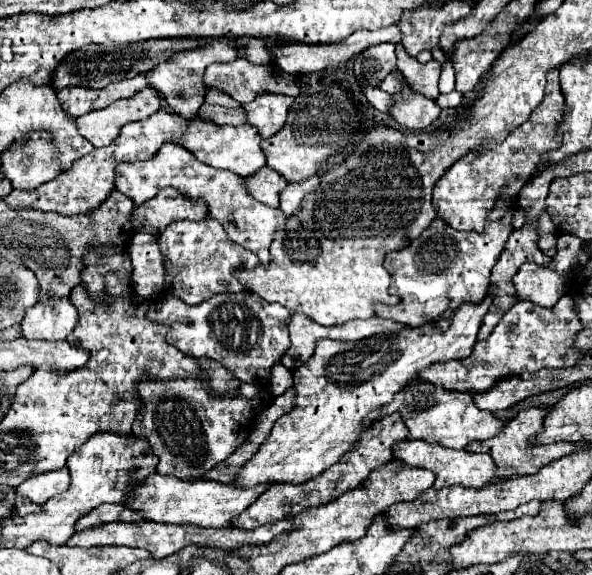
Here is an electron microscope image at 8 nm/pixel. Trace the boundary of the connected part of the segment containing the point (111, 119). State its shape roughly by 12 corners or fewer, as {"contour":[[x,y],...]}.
{"contour":[[144,87],[130,99],[90,111],[76,127],[94,147],[114,141],[120,127],[160,109]]}

